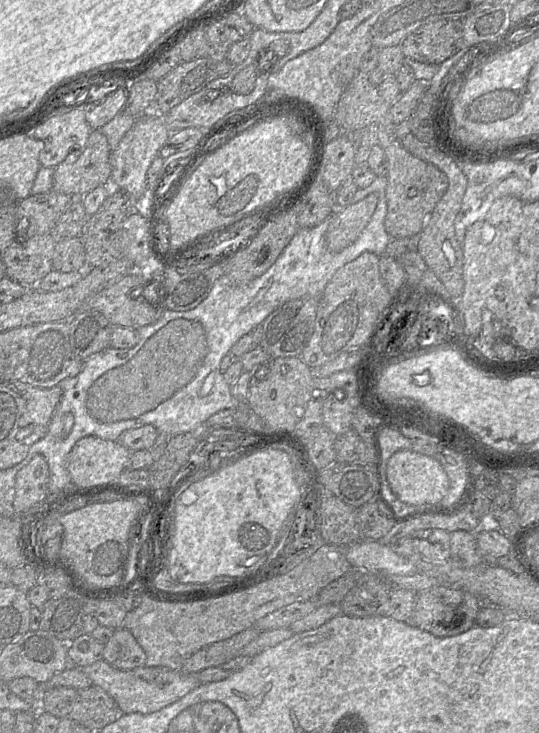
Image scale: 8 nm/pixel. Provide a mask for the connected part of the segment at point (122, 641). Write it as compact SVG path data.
M126 628L116 629L104 645L103 659L114 667L131 670L146 665L146 654Z

